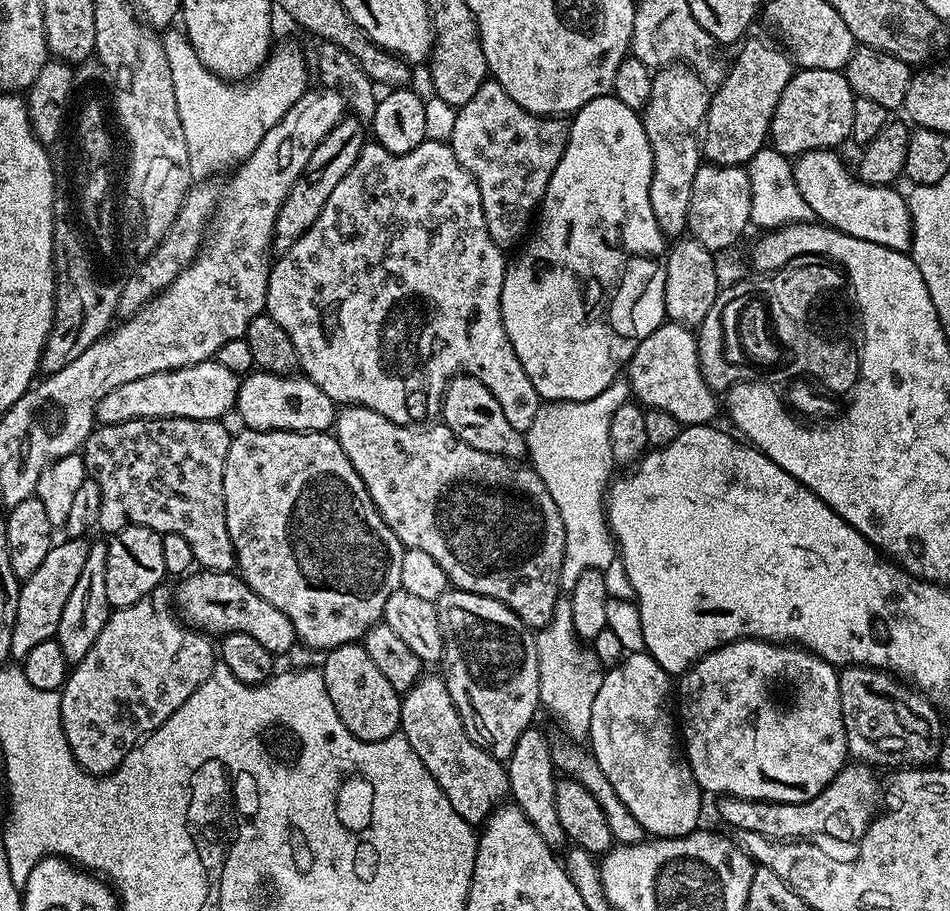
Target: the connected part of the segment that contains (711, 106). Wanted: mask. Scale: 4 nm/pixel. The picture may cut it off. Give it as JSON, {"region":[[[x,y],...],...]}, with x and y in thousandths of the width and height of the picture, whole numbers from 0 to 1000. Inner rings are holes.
{"region":[[[791,40],[778,49],[775,67],[771,75],[768,70],[745,111],[745,128],[739,142],[739,171],[744,179],[783,182],[806,161],[819,108],[823,108],[823,99],[827,99],[827,90],[834,85],[836,67],[820,47],[804,40]]]}

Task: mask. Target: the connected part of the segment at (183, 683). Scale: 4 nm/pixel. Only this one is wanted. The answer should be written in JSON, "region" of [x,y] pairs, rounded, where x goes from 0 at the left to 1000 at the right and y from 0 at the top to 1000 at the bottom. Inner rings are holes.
{"region":[[[169,643],[154,656],[141,661],[141,665],[121,668],[91,722],[78,730],[67,754],[62,756],[63,800],[69,806],[69,814],[81,839],[102,854],[122,846],[139,821],[166,801],[166,797],[171,797],[171,793],[175,793],[175,788],[179,788],[179,784],[183,784],[183,779],[187,779],[187,775],[192,775],[192,771],[196,771],[196,766],[221,744],[229,728],[228,708],[222,707],[216,695],[199,687],[182,671],[179,666],[182,659],[182,647]]]}

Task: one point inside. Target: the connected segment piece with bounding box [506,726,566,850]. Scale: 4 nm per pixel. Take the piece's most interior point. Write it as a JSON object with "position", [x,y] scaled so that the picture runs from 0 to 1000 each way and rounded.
{"position":[560,851]}

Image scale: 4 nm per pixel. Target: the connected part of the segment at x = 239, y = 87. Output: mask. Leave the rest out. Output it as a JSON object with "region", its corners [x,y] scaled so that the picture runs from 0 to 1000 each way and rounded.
{"region":[[[287,5],[285,13],[285,35],[287,38],[286,54],[283,57],[283,63],[279,66],[277,72],[274,75],[273,79],[269,80],[267,87],[264,90],[241,90],[233,86],[233,83],[227,83],[221,76],[219,76],[216,70],[208,64],[207,57],[203,53],[203,48],[199,46],[199,42],[196,35],[188,30],[181,29],[172,34],[169,38],[169,44],[172,46],[172,54],[175,58],[175,68],[179,68],[179,87],[183,90],[183,112],[187,112],[187,130],[192,134],[192,147],[196,147],[196,166],[200,168],[200,191],[202,192],[203,199],[215,200],[226,189],[232,189],[235,184],[240,184],[239,187],[245,186],[248,181],[261,172],[267,164],[272,160],[272,156],[276,156],[276,151],[280,151],[280,145],[293,138],[293,134],[297,134],[297,125],[301,125],[301,121],[305,121],[305,116],[309,116],[309,112],[314,112],[314,108],[318,108],[320,101],[325,100],[326,92],[324,92],[324,66],[321,63],[320,53],[312,40],[316,35],[315,26],[309,24],[309,20],[306,19],[304,14],[297,8]]]}

